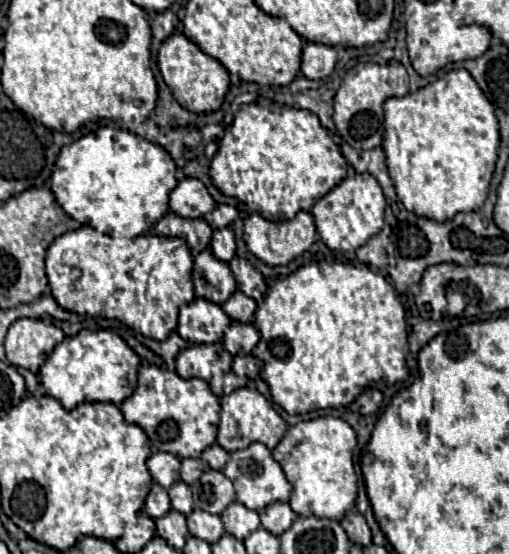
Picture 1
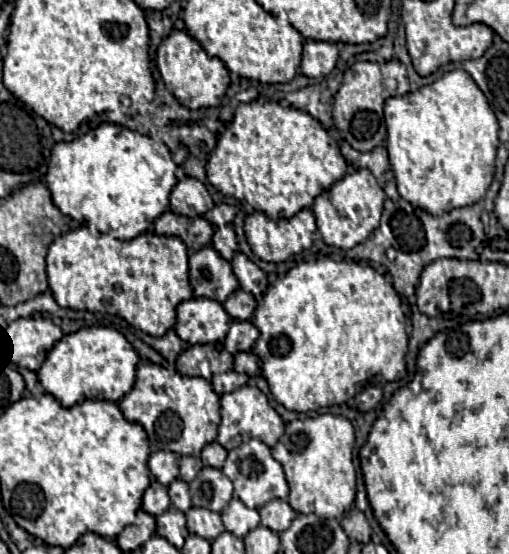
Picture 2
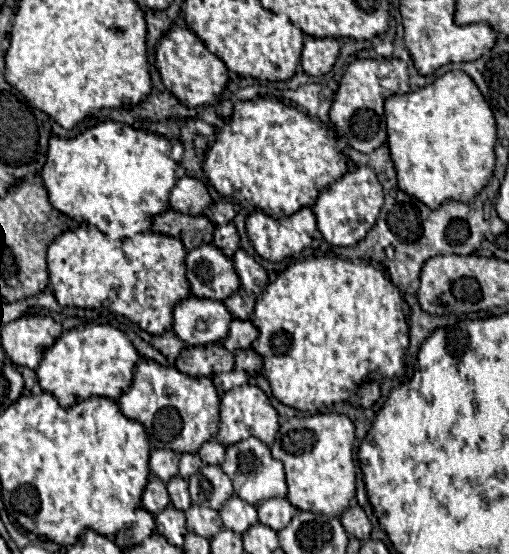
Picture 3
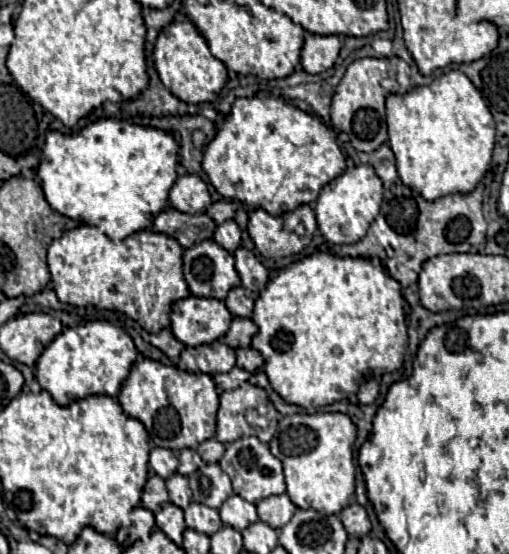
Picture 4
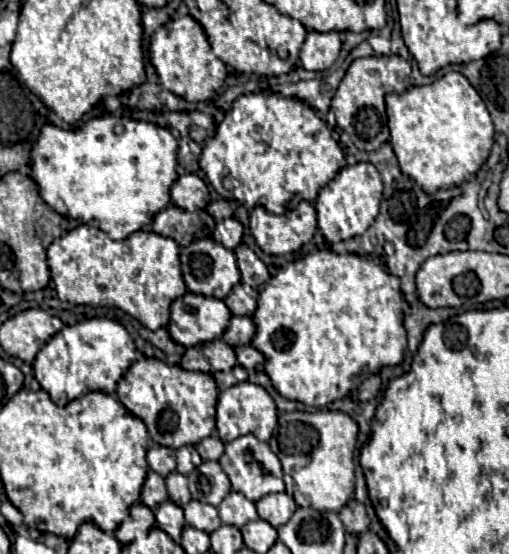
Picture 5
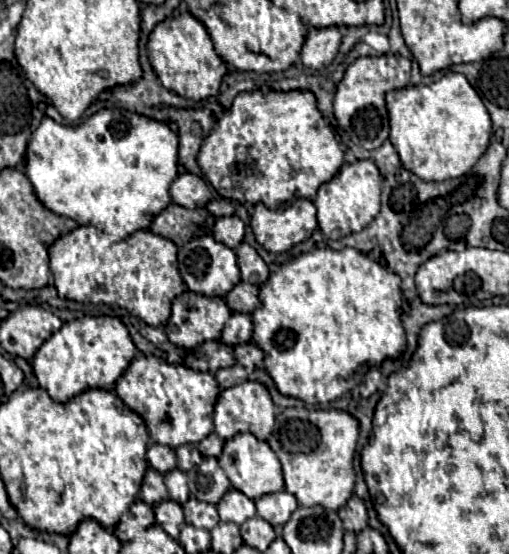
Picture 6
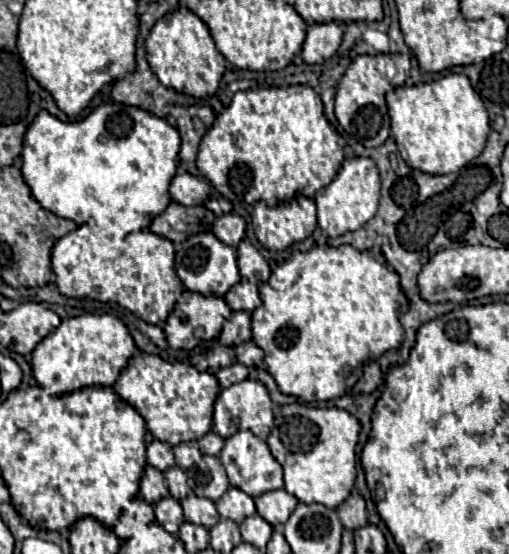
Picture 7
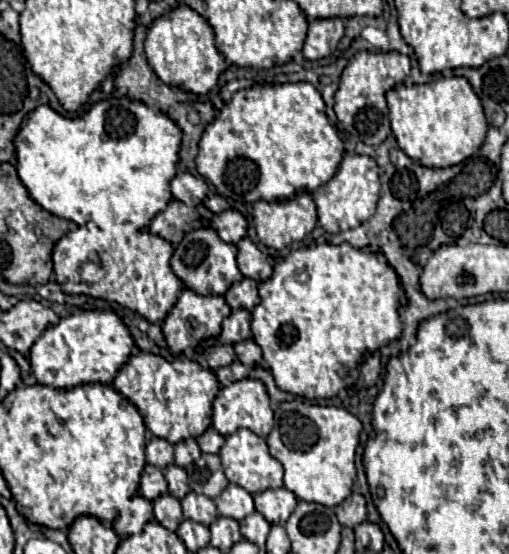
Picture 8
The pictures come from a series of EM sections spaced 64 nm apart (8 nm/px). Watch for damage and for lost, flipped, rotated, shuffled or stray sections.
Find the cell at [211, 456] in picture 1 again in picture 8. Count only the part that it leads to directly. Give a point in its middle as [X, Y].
[211, 442]

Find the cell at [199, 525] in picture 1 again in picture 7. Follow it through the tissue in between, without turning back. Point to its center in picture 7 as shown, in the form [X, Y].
[202, 512]

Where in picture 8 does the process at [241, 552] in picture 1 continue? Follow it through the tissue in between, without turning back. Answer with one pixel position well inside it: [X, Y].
[225, 533]

